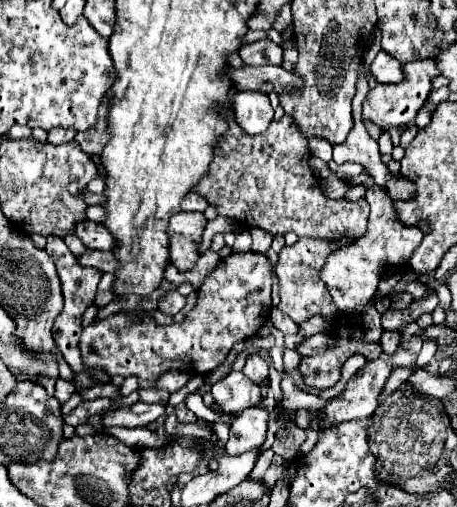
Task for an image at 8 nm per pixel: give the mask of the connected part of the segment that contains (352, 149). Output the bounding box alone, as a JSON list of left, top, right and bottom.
[334,69,392,185]

